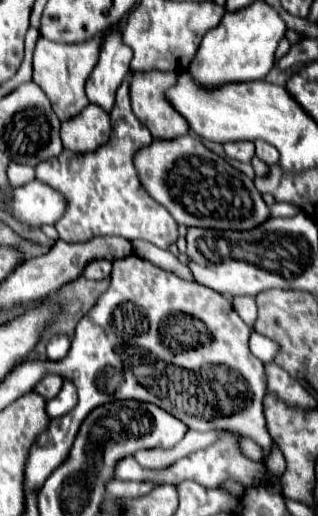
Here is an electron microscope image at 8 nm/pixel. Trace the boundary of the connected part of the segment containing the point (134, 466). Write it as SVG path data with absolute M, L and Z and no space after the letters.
M225 432L225 434L217 440L217 444L209 446L207 450L199 450L199 452L195 452L195 454L191 454L191 456L185 456L185 458L177 460L175 464L167 466L165 470L145 470L143 466L139 466L139 462L135 460L135 456L121 458L121 462L117 462L117 466L115 466L115 478L117 478L117 480L153 482L153 484L157 484L157 486L161 486L161 484L179 484L179 482L183 482L183 480L193 480L193 482L197 482L197 484L201 484L201 486L217 488L223 480L233 478L233 480L239 480L239 482L243 482L245 486L251 488L251 486L255 486L255 484L261 480L263 472L265 472L265 464L263 464L263 462L253 462L253 460L245 458L245 456L239 452L239 448L237 448L235 438L233 438L231 432Z

